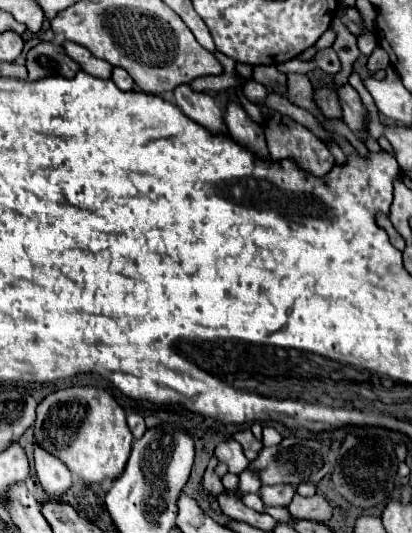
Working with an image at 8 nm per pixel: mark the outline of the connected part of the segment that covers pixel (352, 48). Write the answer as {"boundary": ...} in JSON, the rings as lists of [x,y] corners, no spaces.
{"boundary":[[[333,19],[331,29],[335,31],[333,49],[335,49],[335,53],[339,55],[339,61],[341,61],[341,71],[335,75],[335,81],[339,85],[343,85],[347,81],[347,77],[351,75],[351,69],[353,69],[355,59],[359,57],[357,39],[355,39],[355,35],[347,29],[347,25],[341,19]]]}

